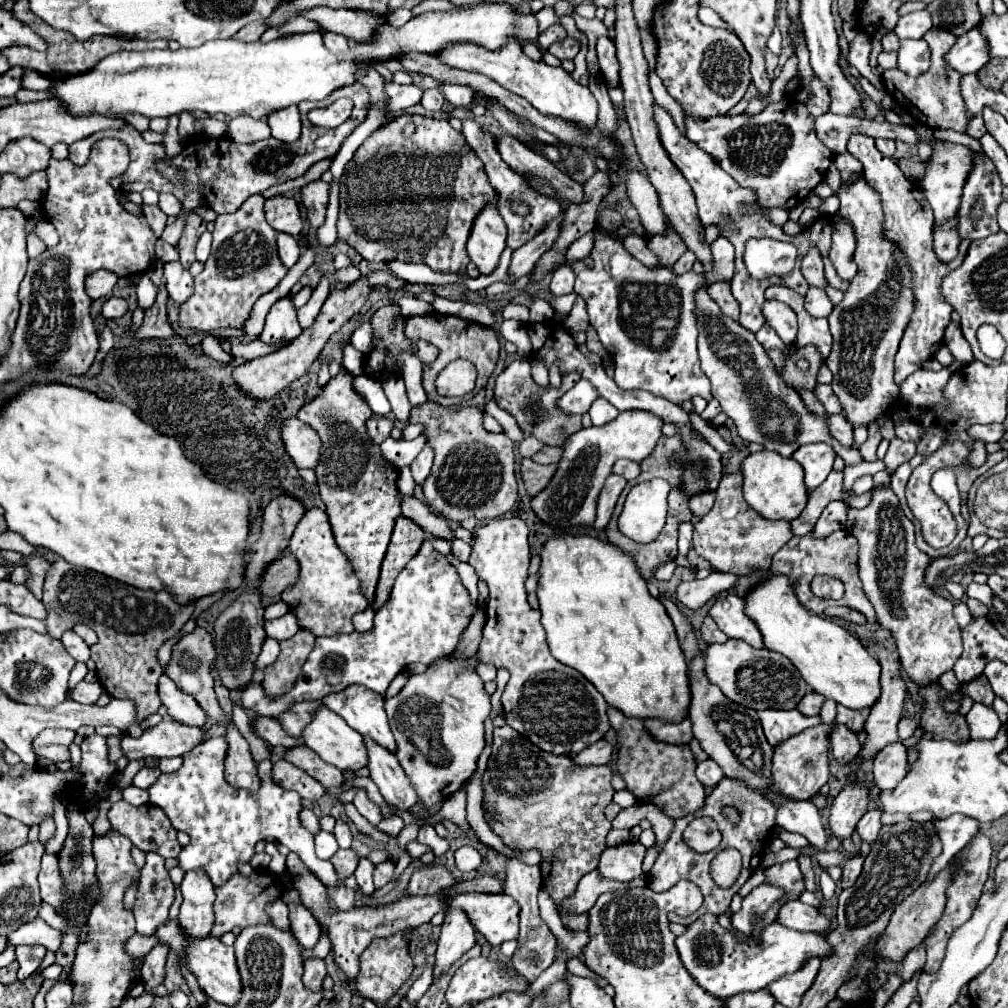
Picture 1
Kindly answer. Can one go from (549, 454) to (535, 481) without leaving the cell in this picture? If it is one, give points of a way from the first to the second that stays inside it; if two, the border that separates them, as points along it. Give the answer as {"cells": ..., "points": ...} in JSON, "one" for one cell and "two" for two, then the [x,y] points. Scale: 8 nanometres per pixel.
{"cells":"two","points":[[532,457],[532,460],[535,460],[537,463],[543,465],[558,463]]}

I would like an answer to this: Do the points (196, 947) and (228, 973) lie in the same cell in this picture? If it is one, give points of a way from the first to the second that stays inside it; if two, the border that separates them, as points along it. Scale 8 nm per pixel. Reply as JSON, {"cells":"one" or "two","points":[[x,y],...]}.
{"cells":"one","points":[[210,964]]}

